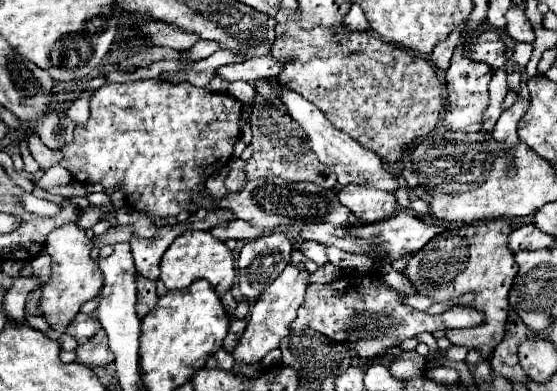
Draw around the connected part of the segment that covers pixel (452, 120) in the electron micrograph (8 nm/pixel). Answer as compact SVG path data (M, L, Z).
M464 39L456 51L454 51L454 57L450 61L450 67L446 71L446 89L448 89L448 105L446 105L446 113L444 113L444 127L448 131L466 131L466 133L476 133L482 129L482 113L484 109L488 107L488 83L492 79L492 73L494 69L484 65L484 63L478 63L478 61L472 61L470 57L466 57L464 49L466 45L470 45L474 39Z

